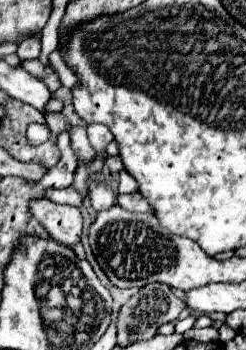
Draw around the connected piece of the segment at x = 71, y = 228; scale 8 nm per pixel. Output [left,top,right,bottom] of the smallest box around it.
[30,197,82,245]

